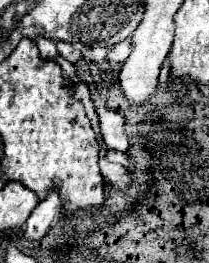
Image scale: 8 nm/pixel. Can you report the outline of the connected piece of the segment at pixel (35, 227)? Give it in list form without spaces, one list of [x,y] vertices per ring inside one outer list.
[[[50,191],[48,197],[44,201],[38,203],[38,207],[32,211],[32,215],[26,221],[24,227],[24,237],[28,241],[40,241],[60,219],[62,215],[62,205],[60,205],[60,197],[56,191]]]

